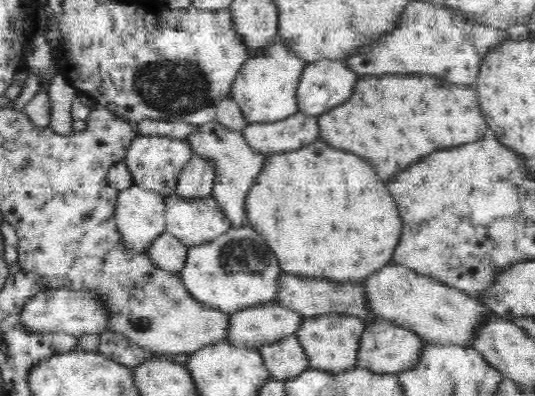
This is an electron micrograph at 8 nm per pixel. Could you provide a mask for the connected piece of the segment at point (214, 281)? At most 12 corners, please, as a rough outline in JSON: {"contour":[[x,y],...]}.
{"contour":[[249,224],[189,246],[181,278],[228,312],[275,303],[286,275]]}

